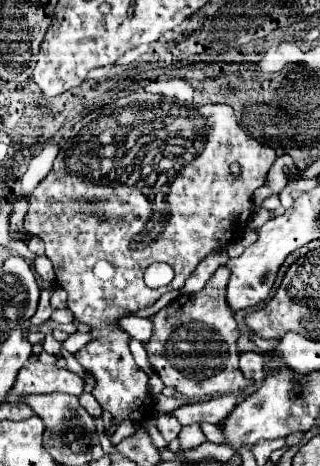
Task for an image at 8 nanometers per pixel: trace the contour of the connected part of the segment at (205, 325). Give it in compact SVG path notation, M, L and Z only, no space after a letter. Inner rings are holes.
M218 267L200 293L180 295L152 315L154 333L144 345L148 359L164 385L176 387L176 391L186 397L240 393L256 385L256 381L246 379L238 367L238 325L230 305L226 305L228 277L230 271Z

